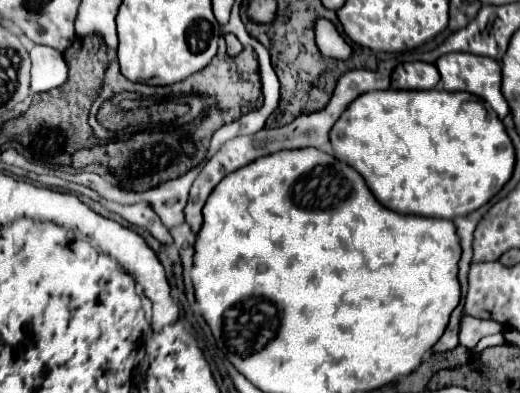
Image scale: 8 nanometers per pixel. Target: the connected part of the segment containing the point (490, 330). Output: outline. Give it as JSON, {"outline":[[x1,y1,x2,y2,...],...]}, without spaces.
{"outline":[[463,316,463,332,459,332,459,344,473,350,477,346,477,342,481,340,481,336,487,334,497,334,501,332,501,324,495,320,479,320,473,316]]}

